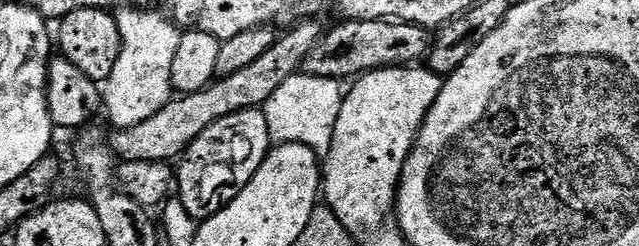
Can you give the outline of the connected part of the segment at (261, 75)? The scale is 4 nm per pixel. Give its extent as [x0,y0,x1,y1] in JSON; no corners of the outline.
[108,20,324,163]

